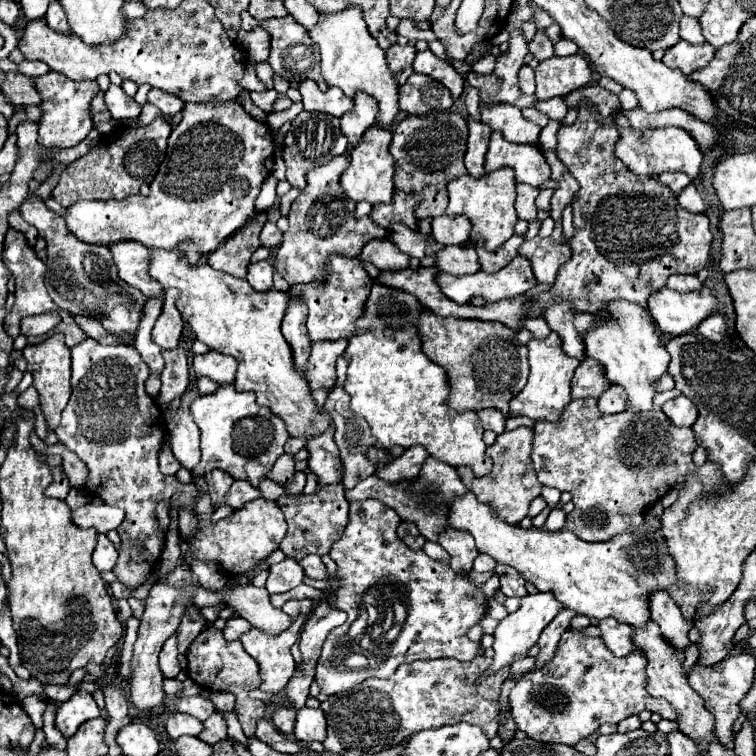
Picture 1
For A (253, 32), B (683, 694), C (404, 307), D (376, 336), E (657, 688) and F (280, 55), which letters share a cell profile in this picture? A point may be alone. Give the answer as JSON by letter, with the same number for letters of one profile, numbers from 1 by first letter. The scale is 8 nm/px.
{"A":1,"B":2,"C":3,"D":3,"E":2,"F":4}

